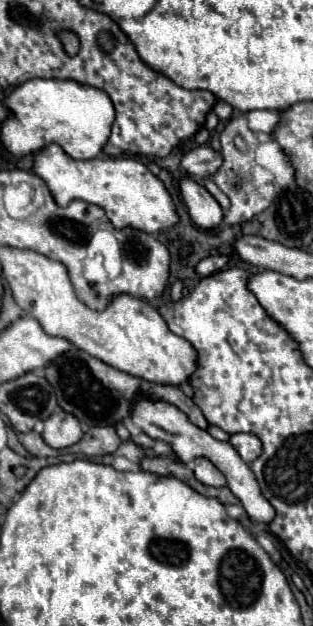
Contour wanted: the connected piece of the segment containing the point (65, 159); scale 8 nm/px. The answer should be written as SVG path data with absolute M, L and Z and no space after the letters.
M49 144L33 156L33 174L45 180L59 206L67 206L75 198L101 206L115 228L129 226L147 234L159 234L179 222L173 200L163 182L155 178L145 164L133 158L99 156L93 160L75 160L65 154L61 146Z

